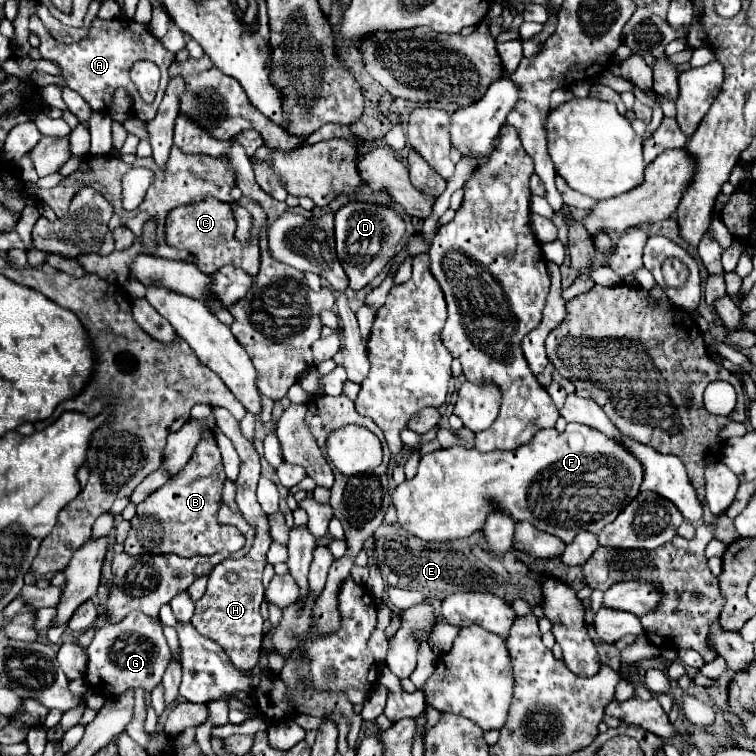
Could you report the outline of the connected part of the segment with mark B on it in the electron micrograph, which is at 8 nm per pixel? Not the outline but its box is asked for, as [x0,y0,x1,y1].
[124,432,244,556]

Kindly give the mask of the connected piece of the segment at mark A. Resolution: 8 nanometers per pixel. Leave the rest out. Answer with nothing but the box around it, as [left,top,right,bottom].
[30,16,174,122]

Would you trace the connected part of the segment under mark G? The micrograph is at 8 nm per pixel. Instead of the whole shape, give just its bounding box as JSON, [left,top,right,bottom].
[86,612,172,748]

